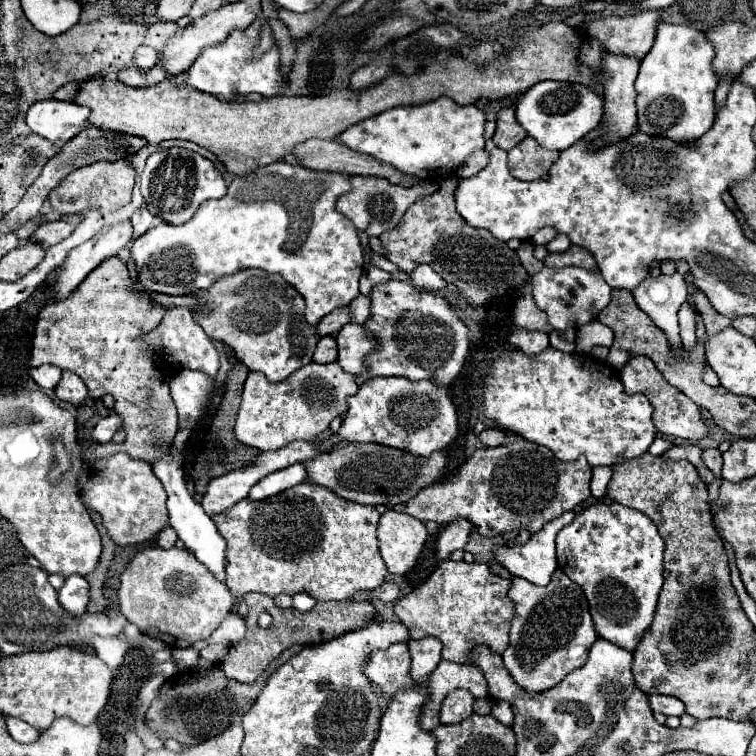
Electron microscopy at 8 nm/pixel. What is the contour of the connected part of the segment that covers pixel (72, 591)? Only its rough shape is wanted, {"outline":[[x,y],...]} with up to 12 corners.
{"outline":[[71,574],[59,588],[61,608],[81,618],[89,604],[89,584]]}

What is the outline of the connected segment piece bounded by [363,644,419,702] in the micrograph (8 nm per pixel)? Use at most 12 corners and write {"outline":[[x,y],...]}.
{"outline":[[407,644],[375,650],[367,678],[387,702],[399,690],[417,688],[409,674]]}

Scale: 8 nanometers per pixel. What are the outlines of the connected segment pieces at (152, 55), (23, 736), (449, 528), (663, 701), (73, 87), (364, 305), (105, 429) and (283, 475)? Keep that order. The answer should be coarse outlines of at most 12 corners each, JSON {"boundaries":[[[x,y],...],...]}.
{"boundaries":[[[149,46],[135,50],[135,64],[143,70],[157,64],[157,50]],[[5,718],[7,732],[21,744],[41,734],[19,718]],[[471,522],[447,524],[437,540],[437,556],[445,560],[467,544]],[[649,696],[653,712],[683,716],[685,706],[673,696]],[[69,82],[55,92],[55,100],[73,100],[81,82]],[[359,296],[347,306],[351,322],[365,324],[369,318],[369,296]],[[117,414],[101,418],[91,430],[99,444],[111,442],[121,418]],[[303,464],[259,480],[249,500],[265,500],[305,480]]]}

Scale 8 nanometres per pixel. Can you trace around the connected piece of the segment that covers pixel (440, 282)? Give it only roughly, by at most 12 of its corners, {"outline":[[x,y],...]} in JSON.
{"outline":[[417,266],[411,284],[427,292],[443,290],[447,282],[431,270]]}

